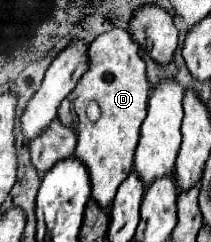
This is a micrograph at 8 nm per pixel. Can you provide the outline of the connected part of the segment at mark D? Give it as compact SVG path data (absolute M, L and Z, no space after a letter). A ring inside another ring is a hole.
M112 28L100 34L88 50L90 70L82 76L76 88L62 100L58 118L64 124L74 126L78 144L74 156L78 156L90 170L92 198L102 206L110 208L118 186L134 168L134 150L140 138L140 126L146 118L148 90L146 62L140 56L140 46L122 28ZM90 102L98 102L102 116L98 122L90 122L86 108Z

